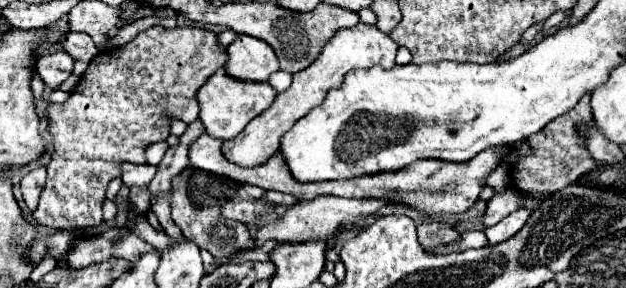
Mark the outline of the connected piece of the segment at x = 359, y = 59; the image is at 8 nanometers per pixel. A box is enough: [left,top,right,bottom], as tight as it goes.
[223,23,399,167]

